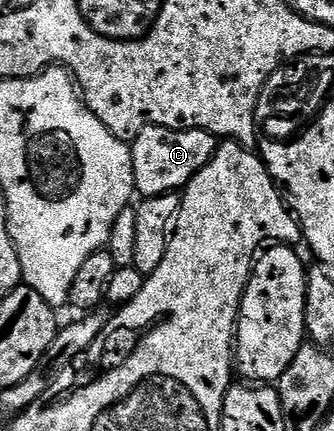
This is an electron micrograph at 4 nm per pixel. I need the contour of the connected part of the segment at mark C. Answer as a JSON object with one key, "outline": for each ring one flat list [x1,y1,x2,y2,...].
{"outline":[[147,124,130,141,132,149,132,173,136,183,135,191,141,197,161,196,167,192,179,193,212,161,218,147,217,137,208,133,207,128,163,128]]}

